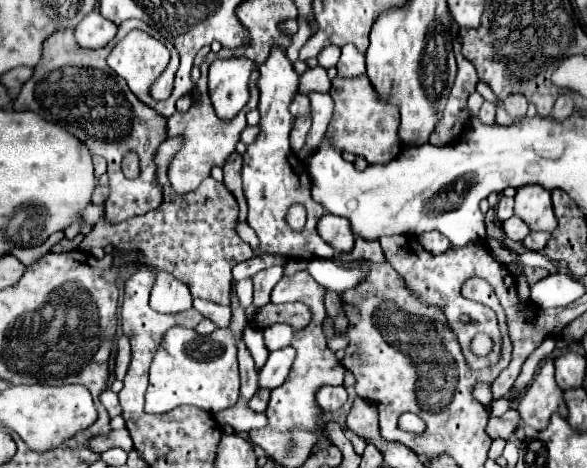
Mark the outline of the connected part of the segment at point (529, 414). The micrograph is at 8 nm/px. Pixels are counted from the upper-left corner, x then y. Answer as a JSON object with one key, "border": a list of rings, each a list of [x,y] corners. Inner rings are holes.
{"border":[[[546,357],[534,375],[528,391],[522,395],[518,407],[524,425],[542,431],[552,413],[560,413],[566,417],[566,403],[562,399],[562,389],[554,381],[554,357]]]}

